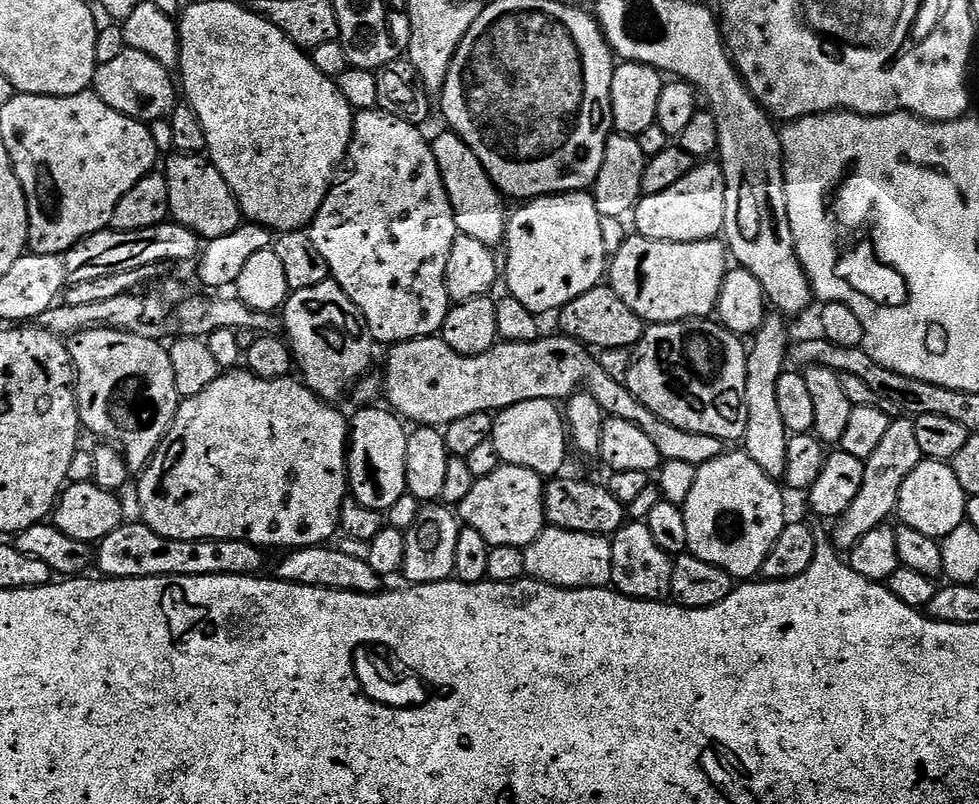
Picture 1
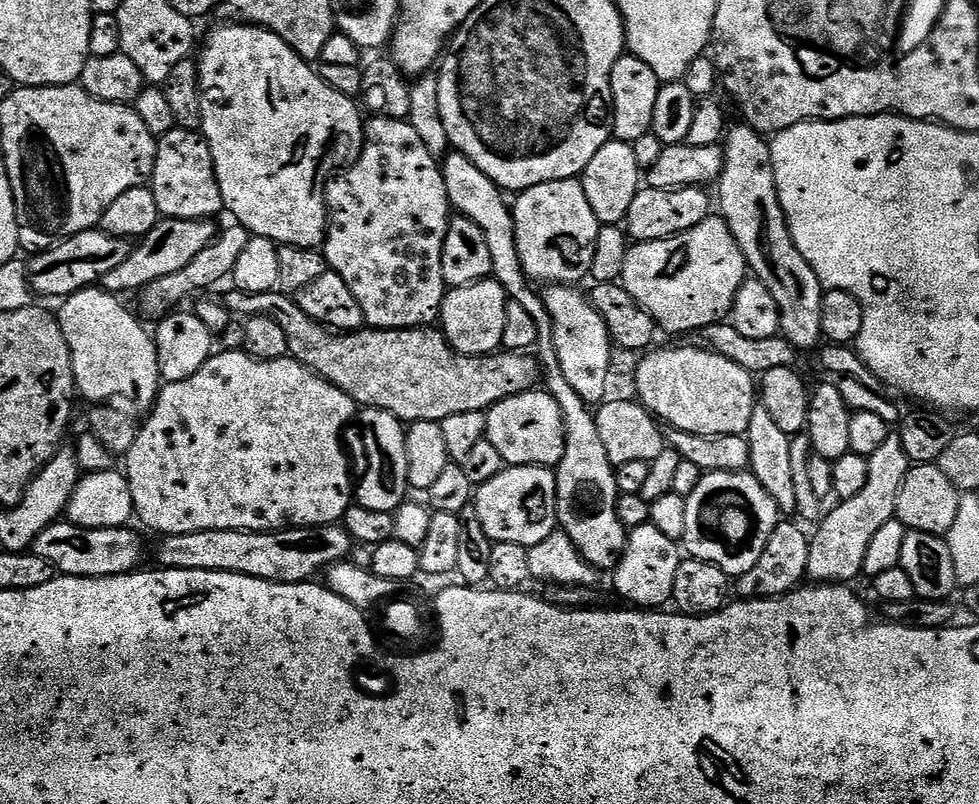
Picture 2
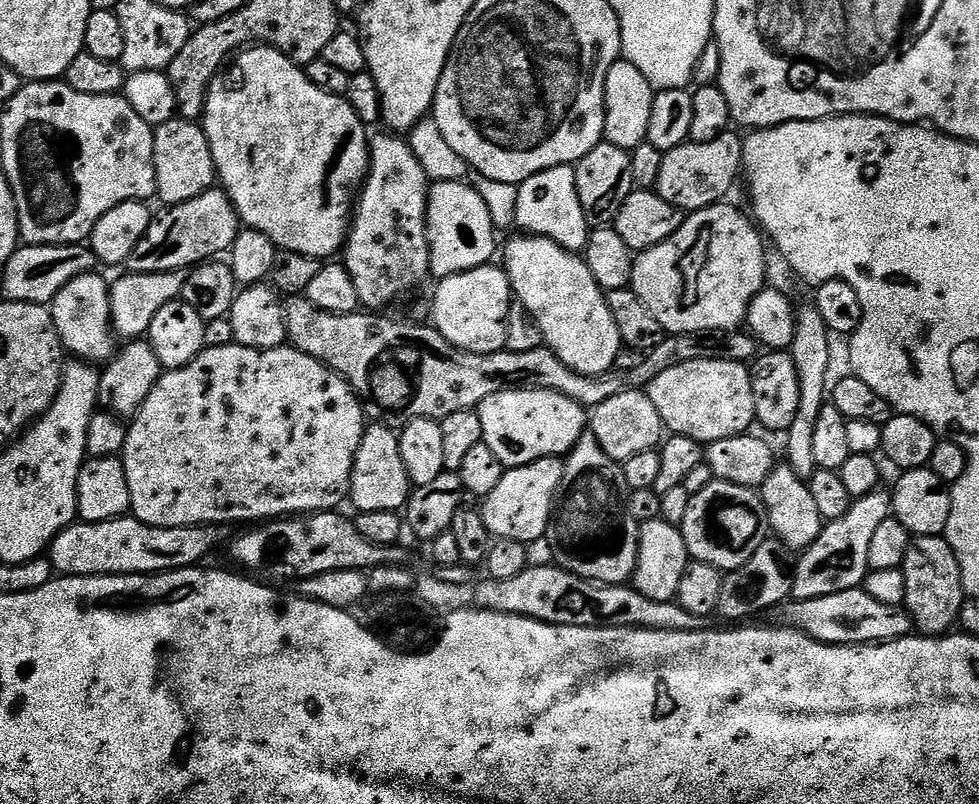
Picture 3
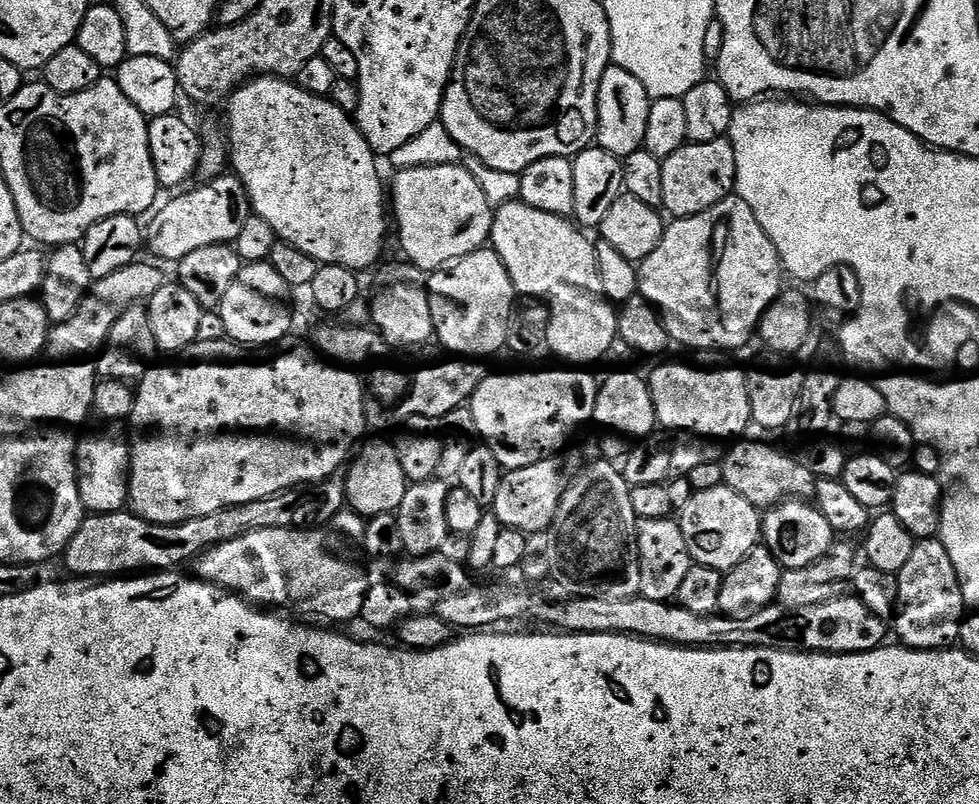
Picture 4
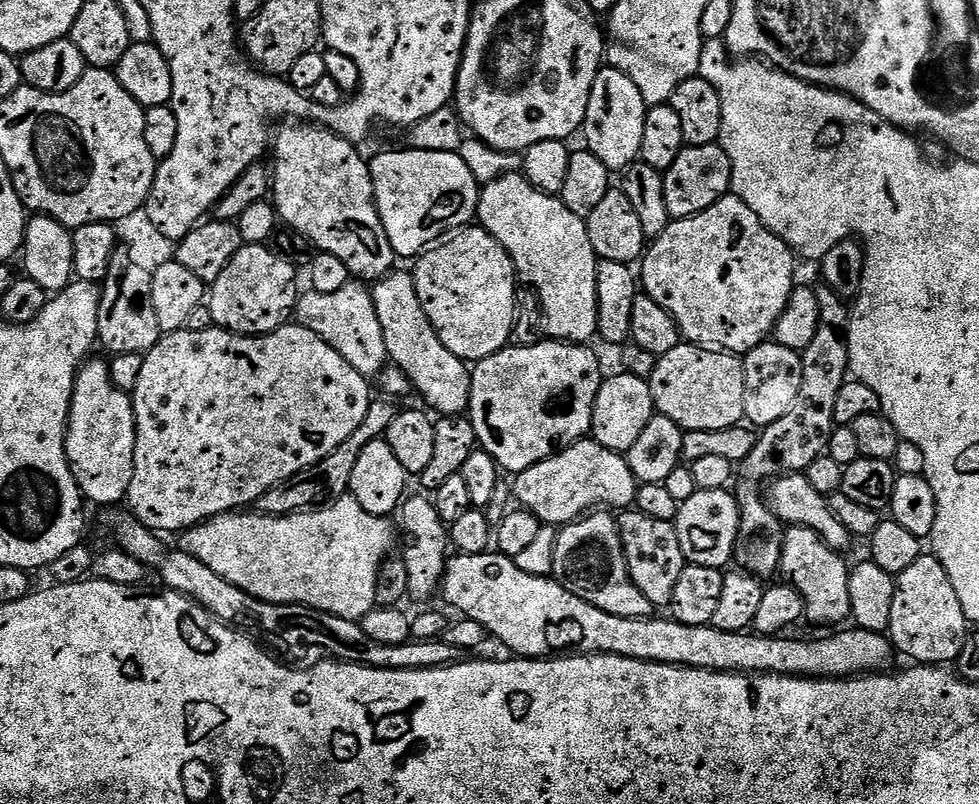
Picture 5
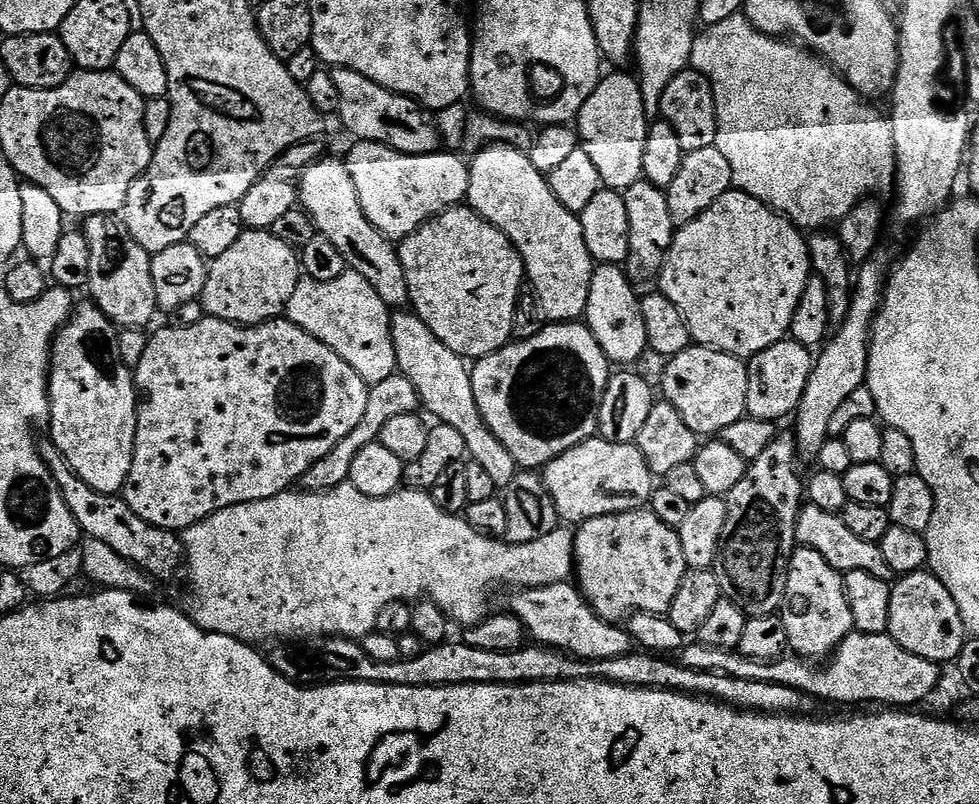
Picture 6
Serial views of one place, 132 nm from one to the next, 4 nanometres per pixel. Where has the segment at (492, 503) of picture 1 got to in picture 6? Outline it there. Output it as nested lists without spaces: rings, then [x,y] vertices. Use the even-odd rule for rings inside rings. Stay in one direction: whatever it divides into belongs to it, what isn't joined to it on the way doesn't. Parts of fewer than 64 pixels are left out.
[[[599,438],[583,440],[578,446],[566,450],[561,456],[545,464],[542,475],[546,490],[550,490],[550,498],[554,498],[554,506],[561,521],[568,526],[579,526],[585,520],[599,516],[641,511],[651,501],[654,491],[654,477],[646,466],[646,458],[642,458],[635,443],[615,444]]]

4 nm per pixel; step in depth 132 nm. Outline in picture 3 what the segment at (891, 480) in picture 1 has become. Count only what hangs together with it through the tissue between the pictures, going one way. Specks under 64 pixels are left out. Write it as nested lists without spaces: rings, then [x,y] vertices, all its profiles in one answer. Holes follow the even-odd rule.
[[[877,490],[855,497],[850,510],[846,510],[842,518],[827,521],[815,542],[799,553],[791,599],[826,598],[826,594],[842,594],[842,590],[861,587],[870,571],[870,542],[878,525],[891,516],[891,491]]]

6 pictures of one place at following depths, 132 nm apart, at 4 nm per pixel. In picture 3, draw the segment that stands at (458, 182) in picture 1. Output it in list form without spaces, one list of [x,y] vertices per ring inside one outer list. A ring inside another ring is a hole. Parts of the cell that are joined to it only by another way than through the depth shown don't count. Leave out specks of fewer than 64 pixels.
[[[590,434],[581,436],[563,461],[564,473],[547,534],[556,567],[603,584],[629,583],[638,562],[640,525],[628,516],[621,465],[611,460]]]

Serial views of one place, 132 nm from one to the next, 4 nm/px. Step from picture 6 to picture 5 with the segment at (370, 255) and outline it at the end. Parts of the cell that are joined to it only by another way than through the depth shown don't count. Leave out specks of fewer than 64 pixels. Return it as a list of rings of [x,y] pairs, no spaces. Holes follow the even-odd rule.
[[[292,122],[275,133],[276,168],[271,169],[272,187],[270,200],[277,217],[287,227],[306,234],[313,249],[334,254],[348,267],[349,273],[360,282],[377,282],[393,271],[392,263],[398,260],[396,251],[390,246],[390,238],[382,226],[382,218],[376,209],[372,169],[367,159],[360,157],[355,143],[343,140],[329,128],[321,128],[307,122]]]

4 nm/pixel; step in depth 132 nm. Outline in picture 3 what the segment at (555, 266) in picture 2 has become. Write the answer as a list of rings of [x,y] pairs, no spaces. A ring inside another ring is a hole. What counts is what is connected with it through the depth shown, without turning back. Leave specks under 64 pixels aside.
[[[563,164],[550,170],[542,170],[518,187],[518,214],[516,228],[533,236],[545,236],[568,252],[583,253],[588,244],[590,225],[582,210],[576,185],[576,169]]]

